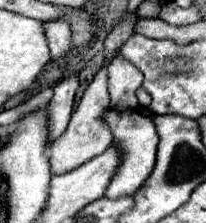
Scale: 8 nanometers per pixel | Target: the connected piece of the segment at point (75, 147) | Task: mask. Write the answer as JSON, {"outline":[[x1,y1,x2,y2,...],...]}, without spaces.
{"outline":[[104,63,104,67,96,73,92,83,88,85,78,109,72,113,68,129,58,139,54,139,50,143,50,169,52,169,52,175,68,173,68,171,84,165,86,161,94,159,96,155,102,155,110,147,112,133,106,127,106,123,102,121,102,115,108,111,108,107,110,107,110,97,108,97,108,87,106,87,106,63]]}

